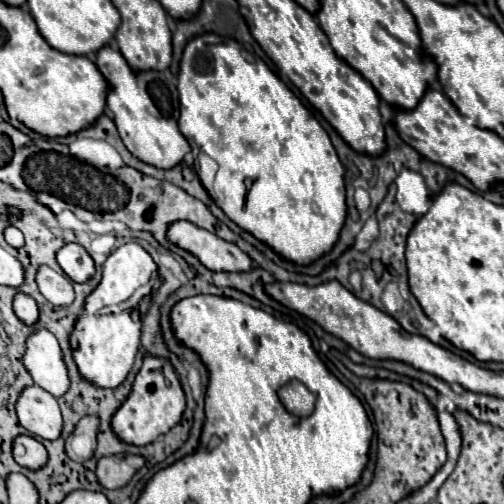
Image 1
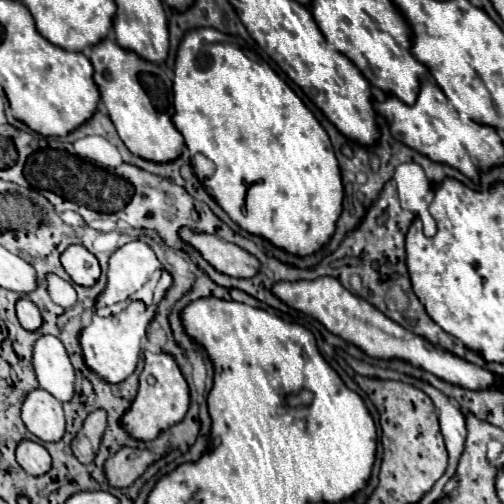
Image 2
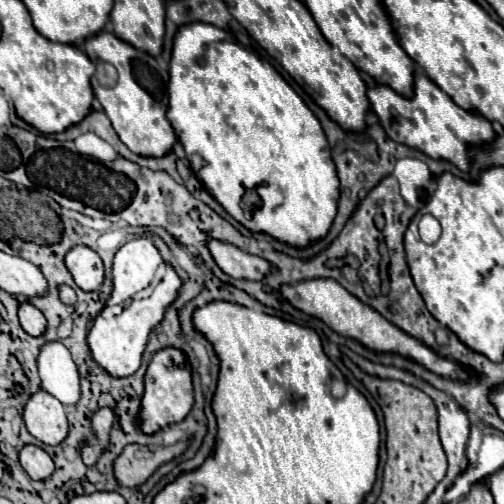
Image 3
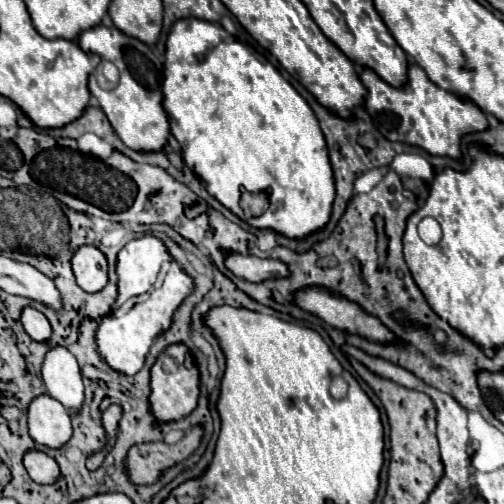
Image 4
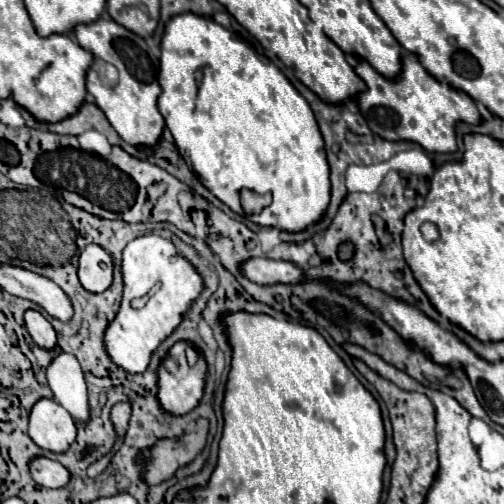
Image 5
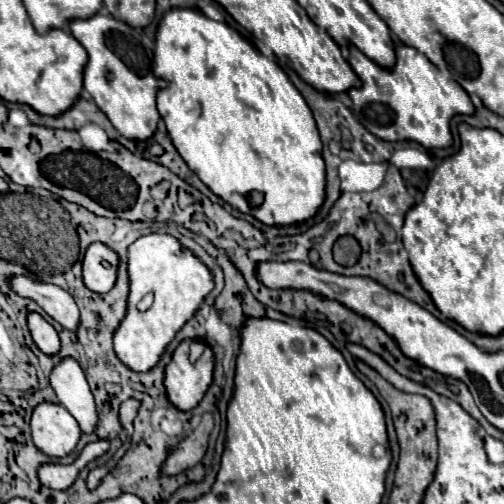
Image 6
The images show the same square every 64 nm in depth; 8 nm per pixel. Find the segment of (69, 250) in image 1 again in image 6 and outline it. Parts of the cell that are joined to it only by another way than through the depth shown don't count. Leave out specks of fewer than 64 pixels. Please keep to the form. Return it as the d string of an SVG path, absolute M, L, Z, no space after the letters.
M94 242L88 246L84 260L82 260L82 280L86 288L92 292L108 292L116 282L116 268L118 268L118 254L108 246Z

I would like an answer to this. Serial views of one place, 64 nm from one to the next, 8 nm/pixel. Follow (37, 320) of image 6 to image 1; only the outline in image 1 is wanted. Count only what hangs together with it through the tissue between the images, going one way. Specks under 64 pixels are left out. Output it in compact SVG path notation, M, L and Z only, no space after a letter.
M18 292L14 296L14 302L12 302L12 308L14 308L14 314L24 322L24 324L36 324L38 320L38 306L34 302L34 298L30 298L28 294L24 292Z

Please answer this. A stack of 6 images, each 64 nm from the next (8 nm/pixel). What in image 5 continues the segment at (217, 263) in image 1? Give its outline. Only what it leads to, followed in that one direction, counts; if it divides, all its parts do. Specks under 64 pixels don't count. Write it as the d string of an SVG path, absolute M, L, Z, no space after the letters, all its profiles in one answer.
M248 258L244 264L240 264L242 274L256 282L256 284L294 284L304 280L304 272L284 260L270 260L270 258Z

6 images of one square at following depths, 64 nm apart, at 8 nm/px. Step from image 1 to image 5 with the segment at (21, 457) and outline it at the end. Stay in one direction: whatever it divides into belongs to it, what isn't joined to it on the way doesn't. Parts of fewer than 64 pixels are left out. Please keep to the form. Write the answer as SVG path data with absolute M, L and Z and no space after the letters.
M36 456L30 460L30 474L40 486L46 488L62 488L70 480L68 470L60 462L54 462L44 456Z

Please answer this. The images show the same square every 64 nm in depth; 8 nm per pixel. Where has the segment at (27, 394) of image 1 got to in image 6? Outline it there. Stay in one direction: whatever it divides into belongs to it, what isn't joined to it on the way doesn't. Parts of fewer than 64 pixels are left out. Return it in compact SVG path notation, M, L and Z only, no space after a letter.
M42 402L32 412L32 440L36 448L52 458L62 458L74 450L80 440L80 426L60 404Z

